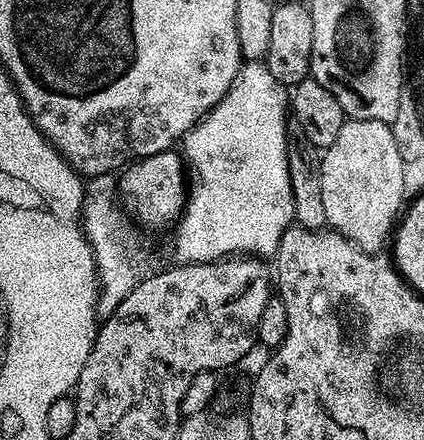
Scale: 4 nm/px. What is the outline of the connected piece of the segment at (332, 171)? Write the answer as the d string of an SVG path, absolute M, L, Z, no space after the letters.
M349 118L343 128L339 128L335 144L324 147L321 171L328 225L360 250L380 251L380 246L390 241L403 210L401 201L407 198L405 161L399 152L399 144L395 144L392 125L379 120Z

